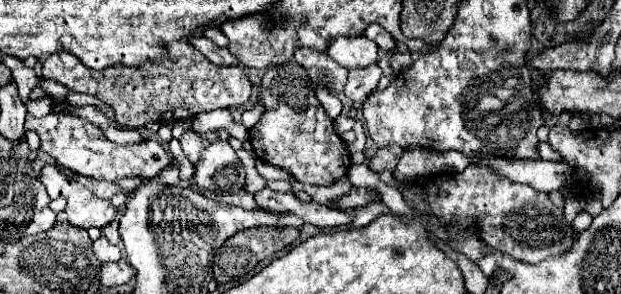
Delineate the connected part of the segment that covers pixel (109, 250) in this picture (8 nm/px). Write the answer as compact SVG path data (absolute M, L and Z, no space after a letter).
M104 235L100 239L96 239L92 243L92 249L94 249L94 255L98 257L98 261L120 261L122 259L122 253L116 245L112 245Z

